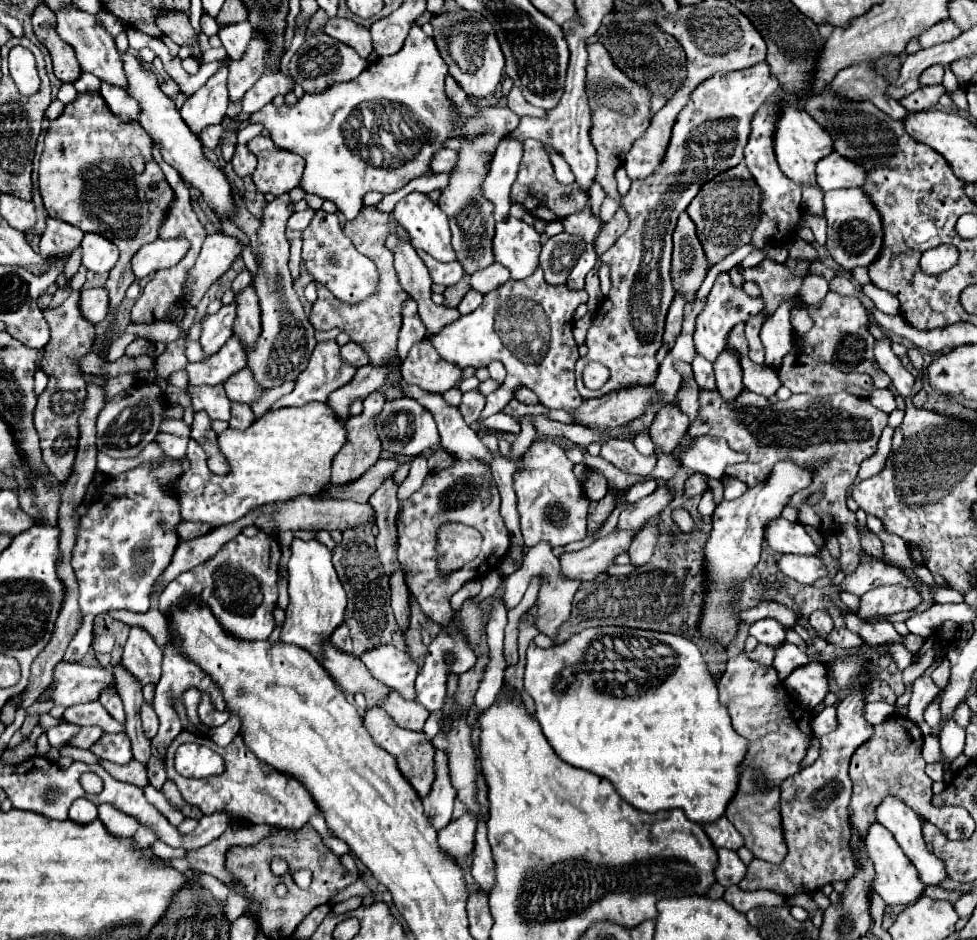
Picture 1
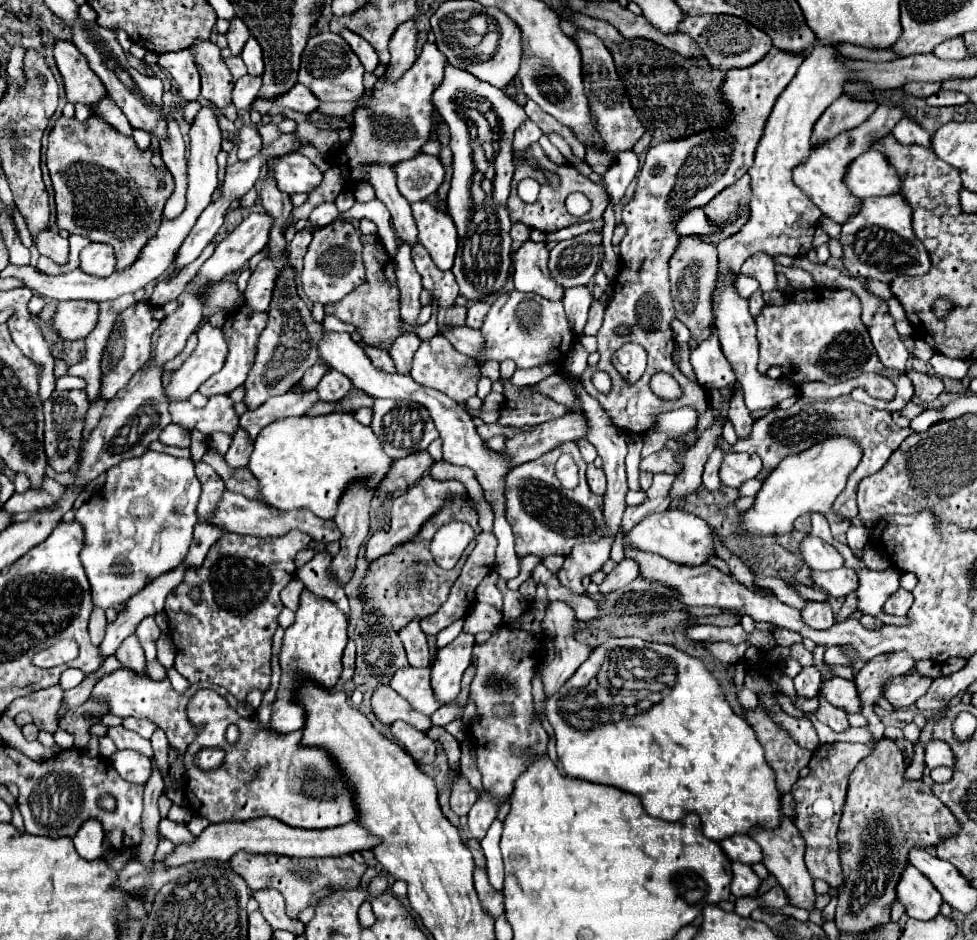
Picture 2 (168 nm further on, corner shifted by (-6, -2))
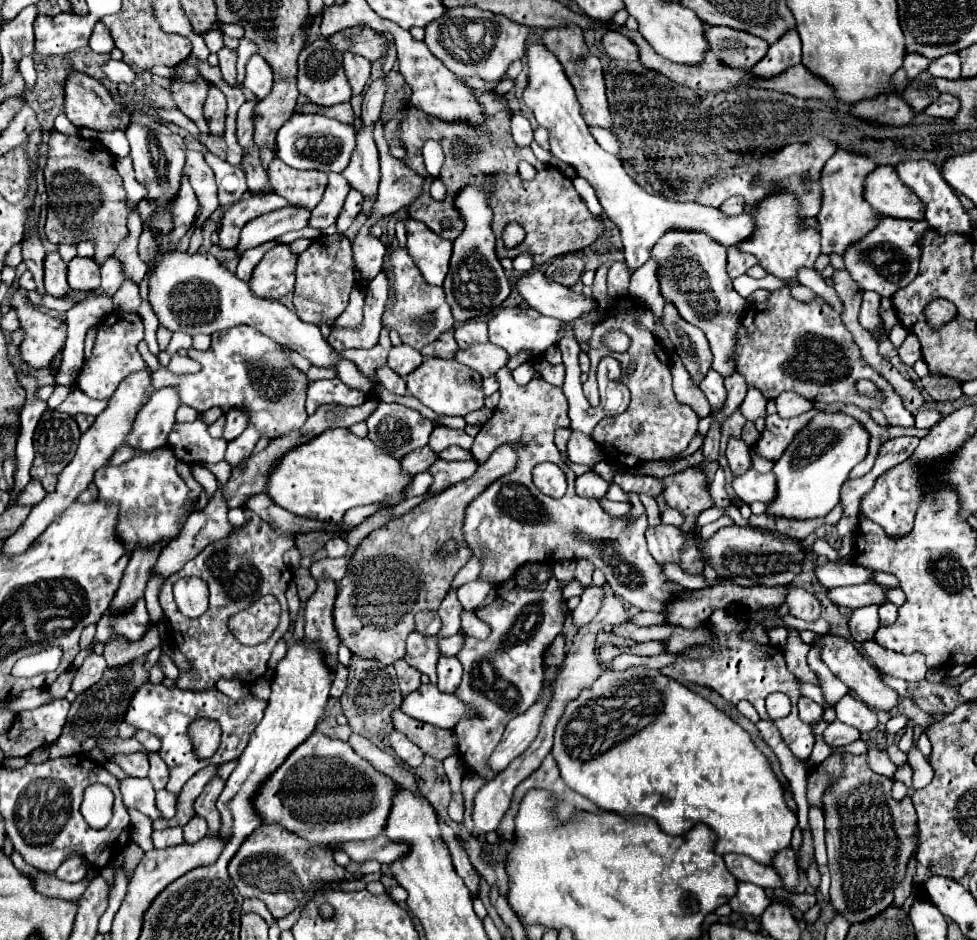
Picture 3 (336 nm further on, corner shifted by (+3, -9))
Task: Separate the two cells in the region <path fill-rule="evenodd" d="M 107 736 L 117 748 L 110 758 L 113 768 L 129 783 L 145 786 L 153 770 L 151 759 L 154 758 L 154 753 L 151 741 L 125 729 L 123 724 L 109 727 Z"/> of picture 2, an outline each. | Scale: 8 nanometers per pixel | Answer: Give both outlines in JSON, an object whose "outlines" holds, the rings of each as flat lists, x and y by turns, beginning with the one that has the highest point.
{"outlines":[[[123,724,118,727,109,727,107,736,115,743,117,750,131,749,150,760,154,758,151,741,144,739,136,732,125,729]],[[116,750,110,760,120,777,129,783,145,786,152,776,152,761,134,750]]]}

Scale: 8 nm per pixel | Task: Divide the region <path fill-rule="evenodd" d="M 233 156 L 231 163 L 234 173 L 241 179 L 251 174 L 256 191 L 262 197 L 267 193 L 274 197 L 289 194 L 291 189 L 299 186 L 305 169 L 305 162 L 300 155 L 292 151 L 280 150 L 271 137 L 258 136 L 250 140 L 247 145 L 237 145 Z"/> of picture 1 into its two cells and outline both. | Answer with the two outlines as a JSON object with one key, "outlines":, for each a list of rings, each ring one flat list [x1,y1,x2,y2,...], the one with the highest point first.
{"outlines":[[[258,136,250,140,247,146,257,157,257,166,251,176,258,195,263,197,270,193,279,197,299,186,305,169,300,155,280,150,271,137]],[[237,145,233,156,231,163,234,173,236,173,238,177,244,179,244,177,255,171,257,166,257,157,251,153,247,145]]]}

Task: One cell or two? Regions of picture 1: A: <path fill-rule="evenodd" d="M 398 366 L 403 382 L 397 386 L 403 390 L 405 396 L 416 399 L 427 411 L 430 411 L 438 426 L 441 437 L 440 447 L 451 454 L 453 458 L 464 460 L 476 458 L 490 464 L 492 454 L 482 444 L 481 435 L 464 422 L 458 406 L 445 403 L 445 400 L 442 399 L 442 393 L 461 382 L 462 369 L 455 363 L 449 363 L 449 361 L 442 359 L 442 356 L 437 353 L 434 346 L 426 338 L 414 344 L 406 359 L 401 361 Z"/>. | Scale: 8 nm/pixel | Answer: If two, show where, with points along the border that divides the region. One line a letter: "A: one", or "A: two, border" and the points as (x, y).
A: two, border (403, 382), (416, 384), (425, 390), (440, 394)

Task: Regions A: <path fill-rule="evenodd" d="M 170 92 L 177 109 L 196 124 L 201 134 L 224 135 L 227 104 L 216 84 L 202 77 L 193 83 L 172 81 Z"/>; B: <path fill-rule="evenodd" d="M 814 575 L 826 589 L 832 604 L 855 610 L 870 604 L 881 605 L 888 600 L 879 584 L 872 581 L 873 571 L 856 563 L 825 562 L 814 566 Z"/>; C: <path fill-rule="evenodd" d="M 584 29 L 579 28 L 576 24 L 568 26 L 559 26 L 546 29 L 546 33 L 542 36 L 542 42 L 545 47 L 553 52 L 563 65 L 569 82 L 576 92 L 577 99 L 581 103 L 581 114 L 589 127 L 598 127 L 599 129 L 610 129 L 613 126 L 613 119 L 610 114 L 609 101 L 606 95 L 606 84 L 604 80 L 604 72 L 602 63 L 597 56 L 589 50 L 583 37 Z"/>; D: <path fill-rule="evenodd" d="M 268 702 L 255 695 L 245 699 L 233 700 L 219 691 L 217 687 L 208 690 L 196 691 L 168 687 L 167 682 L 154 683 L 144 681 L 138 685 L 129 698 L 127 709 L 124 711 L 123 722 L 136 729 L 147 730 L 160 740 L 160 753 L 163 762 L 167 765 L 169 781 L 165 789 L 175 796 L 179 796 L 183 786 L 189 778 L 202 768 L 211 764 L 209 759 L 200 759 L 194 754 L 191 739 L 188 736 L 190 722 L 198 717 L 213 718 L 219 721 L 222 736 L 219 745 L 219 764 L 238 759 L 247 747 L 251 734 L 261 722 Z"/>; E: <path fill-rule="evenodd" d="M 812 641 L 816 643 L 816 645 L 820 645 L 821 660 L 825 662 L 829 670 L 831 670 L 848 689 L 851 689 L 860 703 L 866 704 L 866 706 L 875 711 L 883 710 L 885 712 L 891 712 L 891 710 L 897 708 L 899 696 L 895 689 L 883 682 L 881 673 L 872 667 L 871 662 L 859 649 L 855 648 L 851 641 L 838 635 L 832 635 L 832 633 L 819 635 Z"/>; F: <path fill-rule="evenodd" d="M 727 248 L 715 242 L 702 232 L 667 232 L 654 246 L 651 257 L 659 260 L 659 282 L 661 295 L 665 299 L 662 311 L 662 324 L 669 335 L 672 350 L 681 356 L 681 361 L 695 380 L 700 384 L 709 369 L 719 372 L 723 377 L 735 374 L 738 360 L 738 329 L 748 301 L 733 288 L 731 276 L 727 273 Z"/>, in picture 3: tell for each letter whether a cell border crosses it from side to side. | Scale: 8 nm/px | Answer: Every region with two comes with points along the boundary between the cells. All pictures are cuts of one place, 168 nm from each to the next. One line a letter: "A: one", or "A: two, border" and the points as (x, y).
A: two, border (208, 82), (202, 105), (202, 114), (210, 134)
B: two, border (871, 581), (839, 585), (826, 589)
C: one
D: one
E: one
F: two, border (666, 299), (674, 305), (680, 315), (703, 333), (711, 352), (711, 368)

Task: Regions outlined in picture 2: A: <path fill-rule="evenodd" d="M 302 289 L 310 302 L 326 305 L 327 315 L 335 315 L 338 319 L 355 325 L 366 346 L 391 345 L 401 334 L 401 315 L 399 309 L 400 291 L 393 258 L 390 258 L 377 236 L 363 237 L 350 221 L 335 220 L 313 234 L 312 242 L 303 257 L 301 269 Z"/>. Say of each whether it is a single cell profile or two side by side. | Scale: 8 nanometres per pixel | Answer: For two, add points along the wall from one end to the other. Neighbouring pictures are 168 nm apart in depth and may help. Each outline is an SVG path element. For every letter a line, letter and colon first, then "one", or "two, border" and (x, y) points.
A: two, border (364, 239), (361, 253), (364, 268), (363, 280), (346, 296), (326, 305)

